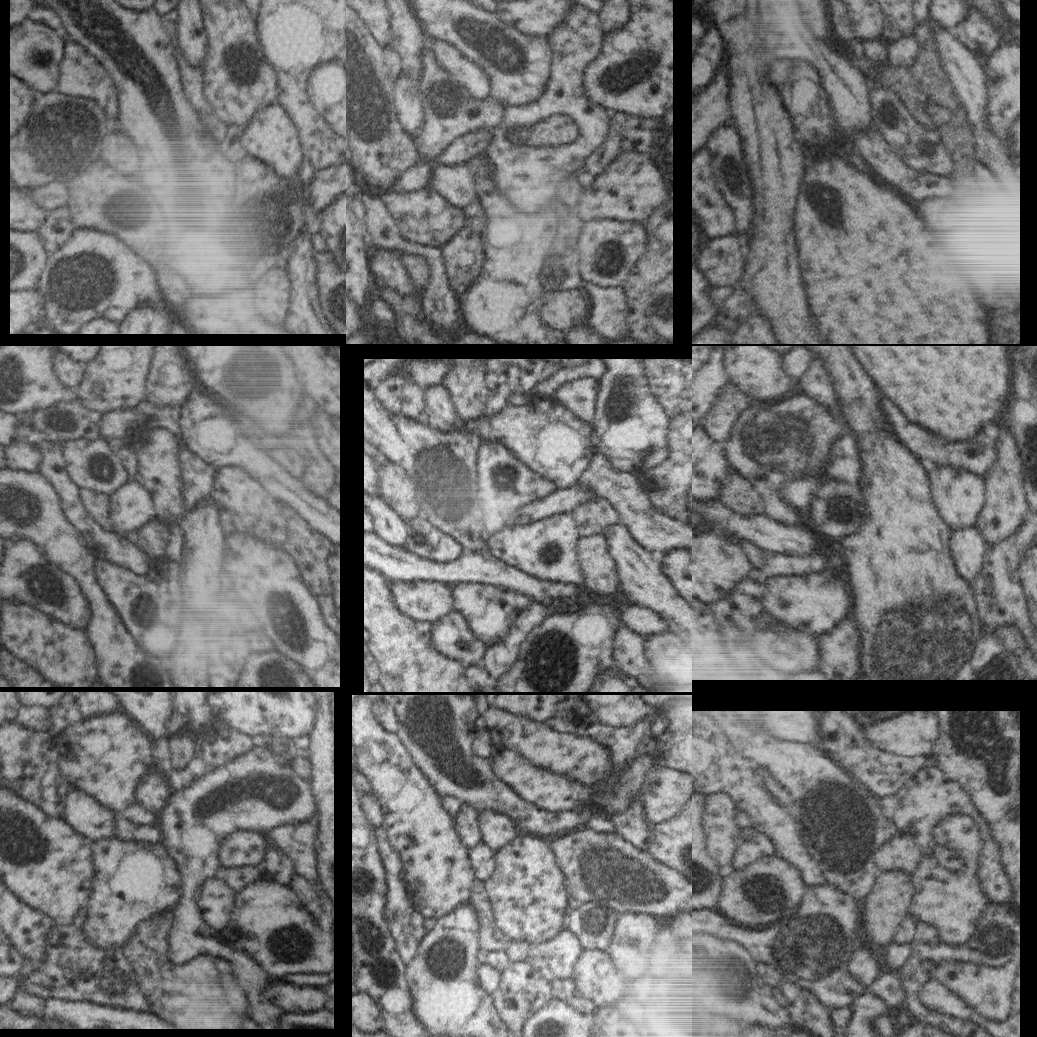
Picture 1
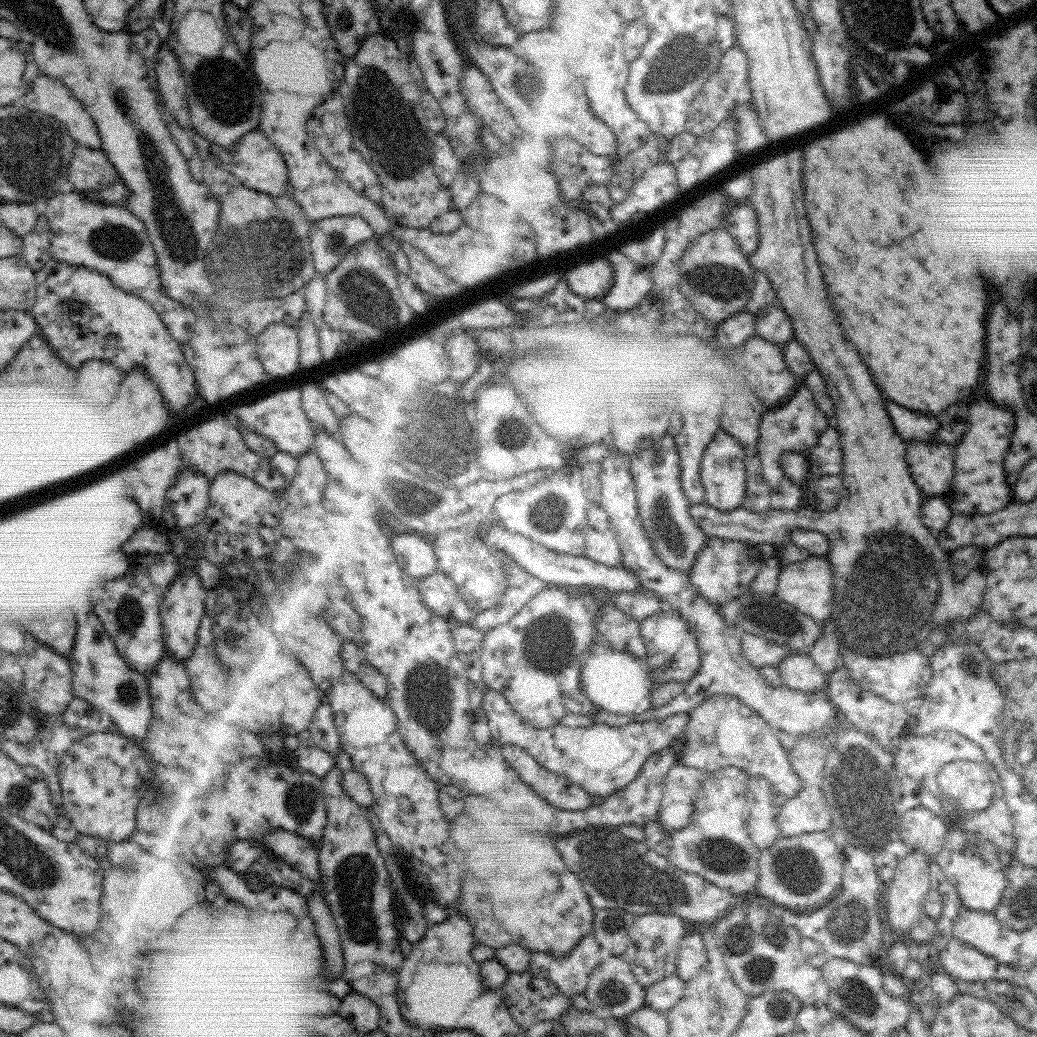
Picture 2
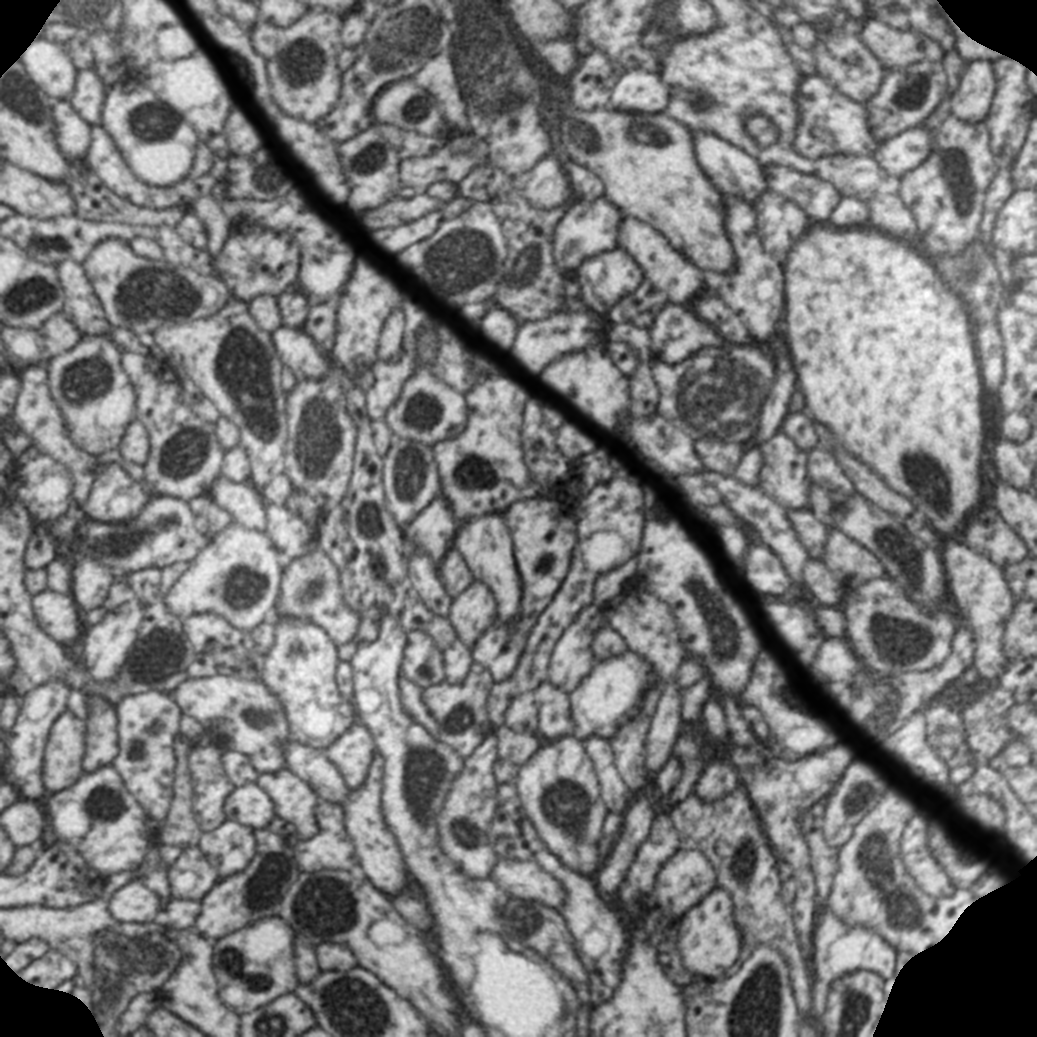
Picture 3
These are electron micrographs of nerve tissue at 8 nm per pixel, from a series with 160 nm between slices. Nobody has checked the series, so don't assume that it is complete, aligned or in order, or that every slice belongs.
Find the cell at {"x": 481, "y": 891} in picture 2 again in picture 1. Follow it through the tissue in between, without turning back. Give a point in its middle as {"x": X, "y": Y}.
{"x": 490, "y": 939}

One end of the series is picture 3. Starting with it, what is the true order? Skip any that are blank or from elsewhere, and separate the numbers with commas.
3, 1, 2

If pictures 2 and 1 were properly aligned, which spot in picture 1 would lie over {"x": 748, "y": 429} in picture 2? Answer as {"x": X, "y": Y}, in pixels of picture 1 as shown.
{"x": 738, "y": 437}

